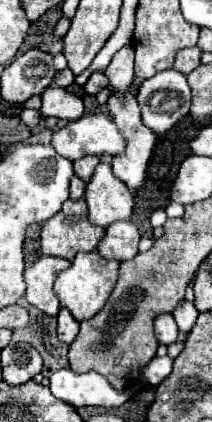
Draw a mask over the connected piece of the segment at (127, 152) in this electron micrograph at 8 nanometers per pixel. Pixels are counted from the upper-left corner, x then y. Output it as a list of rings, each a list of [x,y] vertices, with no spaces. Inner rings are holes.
[[[132,83],[122,97],[114,91],[114,87],[110,87],[110,97],[108,97],[108,115],[112,115],[112,121],[118,125],[120,133],[124,135],[124,141],[126,141],[124,153],[112,157],[110,165],[114,169],[114,175],[118,179],[122,179],[130,187],[130,191],[136,191],[144,183],[146,169],[148,169],[148,159],[150,159],[154,143],[156,143],[156,133],[142,123],[142,117],[140,117],[142,111],[140,111],[140,105],[136,101],[136,93],[138,93],[138,87]]]

